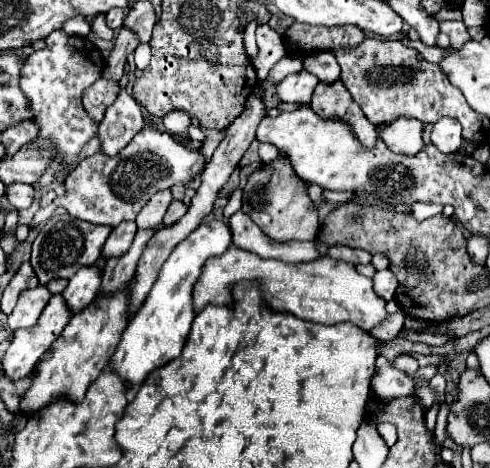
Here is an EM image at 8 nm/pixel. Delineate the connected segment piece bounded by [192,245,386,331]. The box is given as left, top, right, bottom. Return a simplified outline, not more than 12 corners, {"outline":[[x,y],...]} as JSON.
{"outline":[[230,245],[194,285],[194,313],[256,281],[272,311],[370,331],[372,279],[324,255],[262,259]]}

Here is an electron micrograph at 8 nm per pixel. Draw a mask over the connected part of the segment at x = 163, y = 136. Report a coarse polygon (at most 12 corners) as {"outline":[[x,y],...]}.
{"outline":[[150,125],[120,155],[92,155],[64,181],[58,205],[116,227],[154,193],[190,183],[202,151]]}

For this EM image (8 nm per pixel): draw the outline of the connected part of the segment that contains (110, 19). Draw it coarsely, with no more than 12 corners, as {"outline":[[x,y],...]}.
{"outline":[[110,9],[106,23],[110,29],[120,29],[126,13],[122,9]]}

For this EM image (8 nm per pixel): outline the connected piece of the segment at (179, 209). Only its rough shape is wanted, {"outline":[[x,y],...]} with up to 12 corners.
{"outline":[[172,201],[164,215],[164,225],[182,219],[188,207],[182,201]]}

